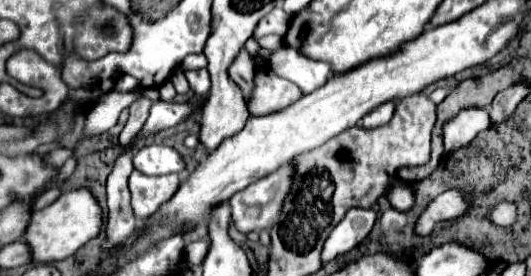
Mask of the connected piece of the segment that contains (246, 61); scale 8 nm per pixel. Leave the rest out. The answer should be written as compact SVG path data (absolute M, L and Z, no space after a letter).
M242 47L236 55L236 59L230 63L228 67L228 75L232 77L232 81L236 81L236 85L242 89L244 99L250 97L250 89L252 89L252 77L254 77L254 61L252 55Z

